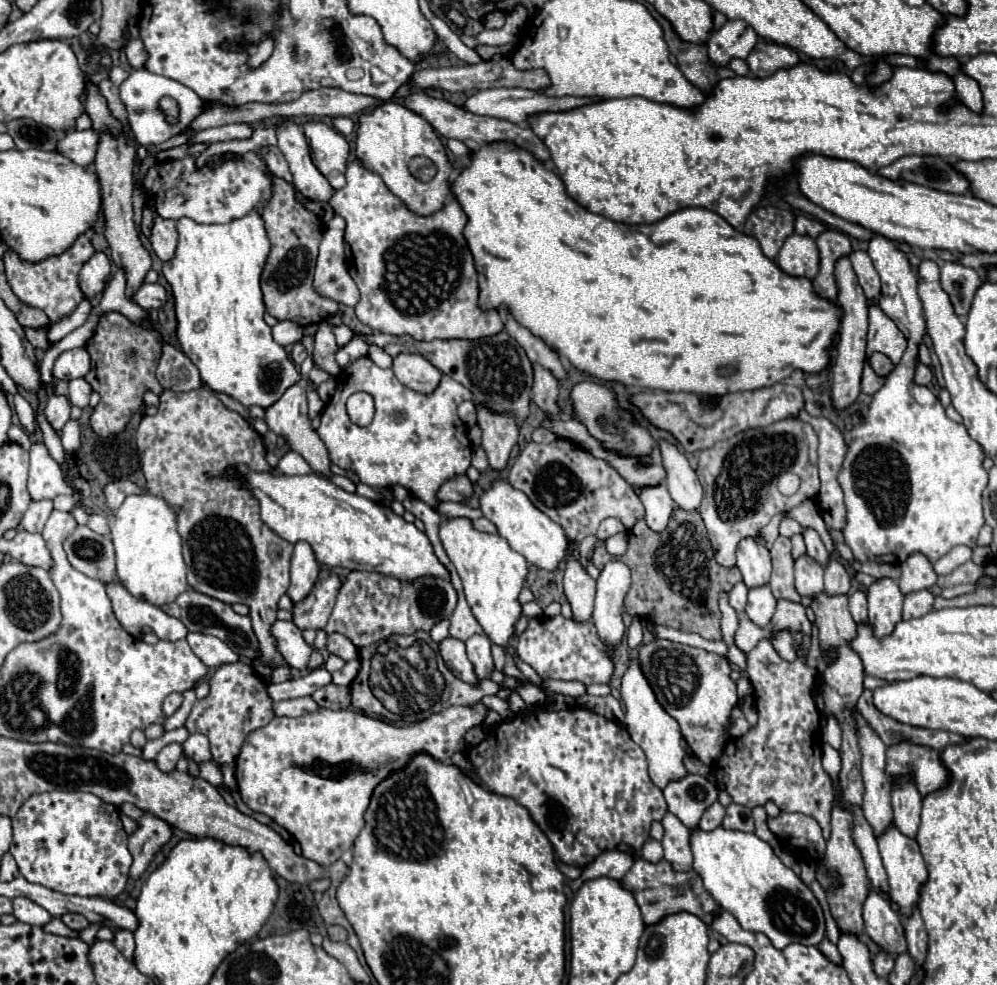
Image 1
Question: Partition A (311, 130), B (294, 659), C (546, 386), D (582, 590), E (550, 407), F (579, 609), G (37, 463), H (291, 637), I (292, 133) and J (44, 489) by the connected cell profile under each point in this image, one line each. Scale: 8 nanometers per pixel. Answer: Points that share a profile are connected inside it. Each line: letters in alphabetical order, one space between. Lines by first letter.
A
B H
C E
D F
G J
I

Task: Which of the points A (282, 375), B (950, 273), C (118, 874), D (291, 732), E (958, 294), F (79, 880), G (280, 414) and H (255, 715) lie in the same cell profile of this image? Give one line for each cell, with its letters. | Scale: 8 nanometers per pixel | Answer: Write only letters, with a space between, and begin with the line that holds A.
A
B E
C F
D
G
H

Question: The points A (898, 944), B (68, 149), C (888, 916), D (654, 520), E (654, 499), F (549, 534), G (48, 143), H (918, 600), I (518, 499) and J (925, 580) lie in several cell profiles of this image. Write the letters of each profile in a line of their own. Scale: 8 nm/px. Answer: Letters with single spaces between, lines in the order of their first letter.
A C
B
D E
F I
G
H
J

